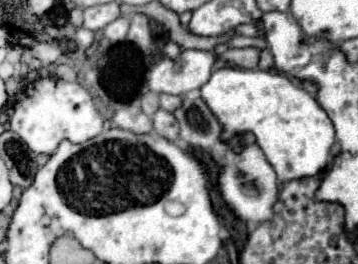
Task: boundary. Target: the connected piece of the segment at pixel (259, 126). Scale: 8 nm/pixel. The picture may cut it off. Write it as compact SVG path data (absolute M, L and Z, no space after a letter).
M221 68L199 90L211 112L223 124L223 138L253 132L281 182L319 176L331 158L335 128L321 104L281 72Z

